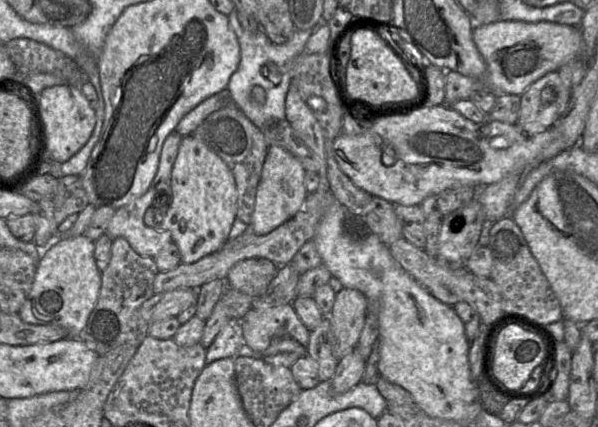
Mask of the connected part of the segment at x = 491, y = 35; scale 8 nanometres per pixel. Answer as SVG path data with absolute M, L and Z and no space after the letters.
M498 20L484 25L475 24L472 31L473 41L486 64L486 72L482 79L464 76L455 71L446 71L445 103L450 106L454 102L469 97L477 90L488 90L495 96L514 94L521 95L532 83L545 74L558 69L577 58L582 48L582 32L580 26L558 24L548 21L528 23L515 20Z

